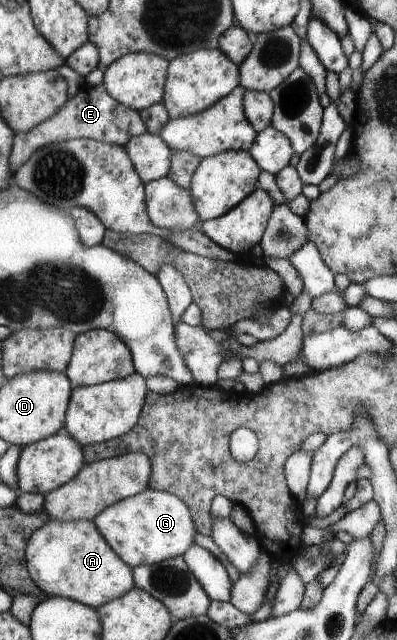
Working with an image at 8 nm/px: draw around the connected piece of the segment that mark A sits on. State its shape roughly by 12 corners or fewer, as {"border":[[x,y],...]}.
{"border":[[93,520],[48,521],[27,567],[48,597],[97,609],[134,587]]}

